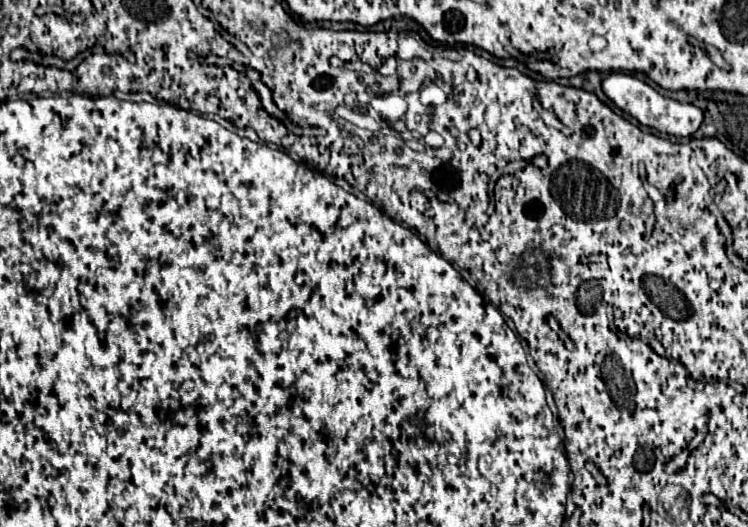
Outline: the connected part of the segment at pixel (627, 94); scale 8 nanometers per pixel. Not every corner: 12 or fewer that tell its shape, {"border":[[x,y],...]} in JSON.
{"border":[[613,72],[605,96],[641,124],[689,138],[703,112]]}

